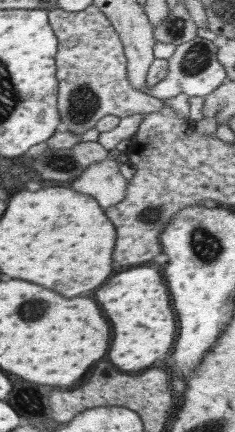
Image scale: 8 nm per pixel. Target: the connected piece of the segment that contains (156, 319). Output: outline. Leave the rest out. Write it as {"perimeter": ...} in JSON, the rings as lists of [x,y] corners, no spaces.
{"perimeter":[[[152,263],[145,265],[149,267],[141,265],[137,269],[117,273],[95,291],[95,299],[109,317],[113,327],[113,339],[107,355],[123,371],[147,369],[155,361],[163,361],[175,341],[177,323],[171,311],[165,281],[156,265]]]}

